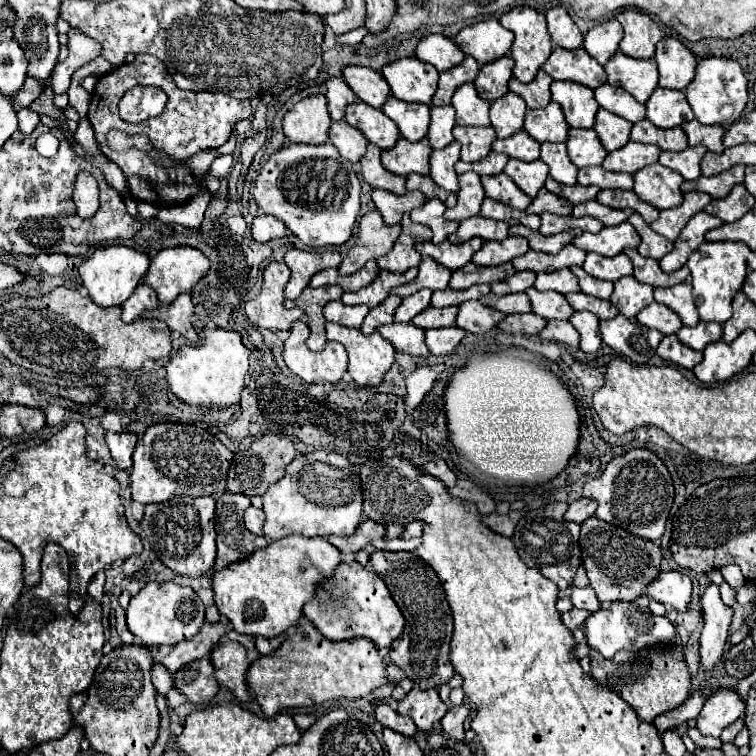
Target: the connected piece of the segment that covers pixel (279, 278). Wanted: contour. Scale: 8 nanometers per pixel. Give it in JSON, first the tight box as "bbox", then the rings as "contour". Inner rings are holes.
{"bbox":[245,262,303,330],"contour":[[[269,262],[265,266],[259,296],[245,302],[245,314],[253,324],[269,330],[289,330],[293,320],[301,318],[303,308],[283,308],[283,288],[287,280],[289,268],[283,262]]]}

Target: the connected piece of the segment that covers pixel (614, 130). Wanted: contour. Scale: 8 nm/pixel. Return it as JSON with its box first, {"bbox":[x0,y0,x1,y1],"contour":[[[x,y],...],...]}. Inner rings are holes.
{"bbox":[593,108,631,152],"contour":[[[599,108],[593,130],[597,132],[603,148],[607,152],[613,152],[613,150],[617,150],[617,148],[621,148],[629,142],[631,124],[625,118],[615,116],[613,112],[607,112],[607,110]]]}

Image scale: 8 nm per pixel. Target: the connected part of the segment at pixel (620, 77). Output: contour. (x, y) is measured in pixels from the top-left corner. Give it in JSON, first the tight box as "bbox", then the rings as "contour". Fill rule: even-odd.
{"bbox":[605,52,657,104],"contour":[[[617,52],[605,66],[607,82],[627,90],[637,102],[645,104],[657,88],[657,64],[653,60],[633,60]]]}

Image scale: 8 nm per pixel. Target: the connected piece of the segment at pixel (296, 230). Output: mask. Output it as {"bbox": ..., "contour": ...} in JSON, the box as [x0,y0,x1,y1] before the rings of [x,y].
{"bbox":[253,144,361,246],"contour":[[[289,144],[267,160],[253,188],[257,206],[277,216],[307,246],[341,246],[351,238],[355,218],[359,214],[361,184],[349,160],[343,160],[333,144],[307,146]]]}

